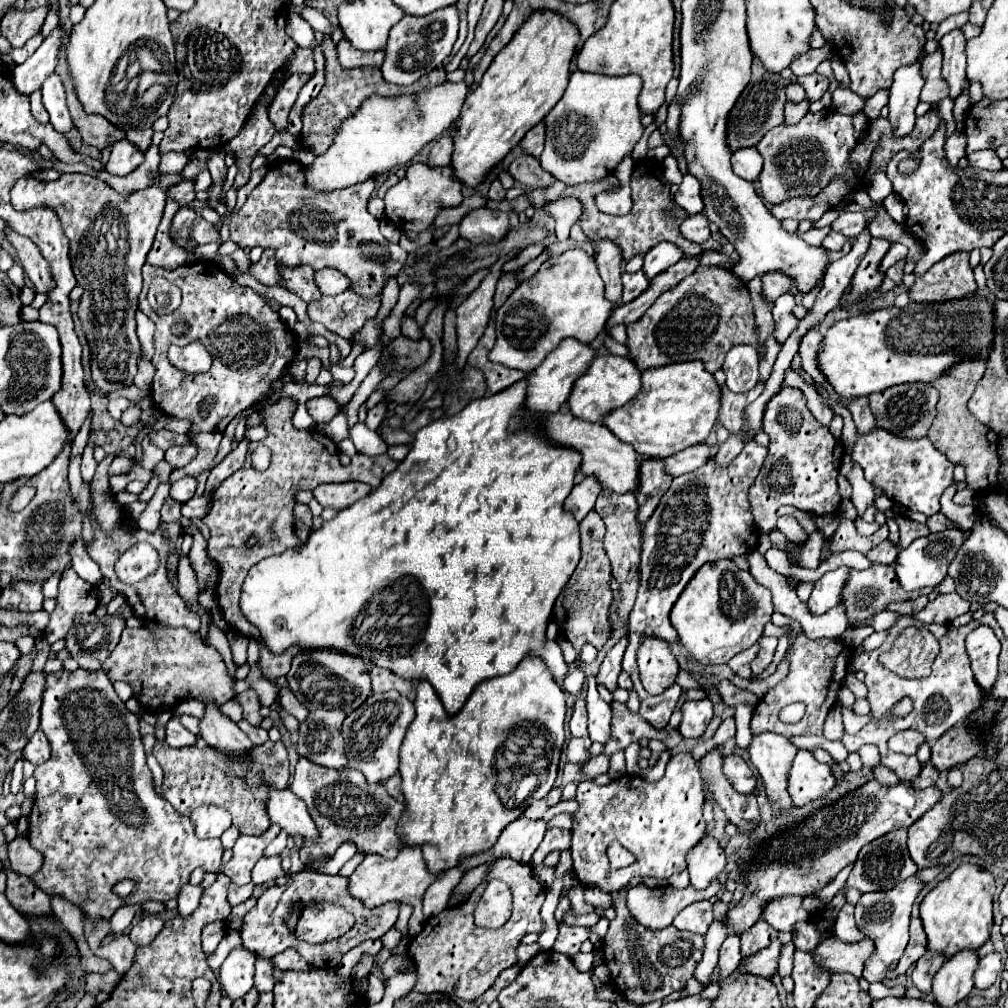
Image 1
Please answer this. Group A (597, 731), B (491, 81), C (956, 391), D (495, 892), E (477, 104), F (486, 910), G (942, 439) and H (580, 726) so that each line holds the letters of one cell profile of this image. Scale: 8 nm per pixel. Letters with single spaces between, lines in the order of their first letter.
A
B E
C G
D F
H

